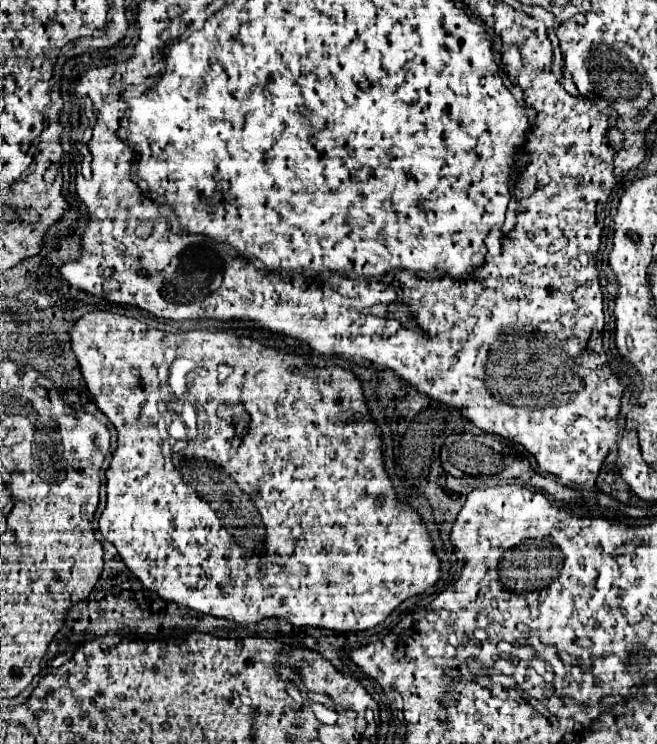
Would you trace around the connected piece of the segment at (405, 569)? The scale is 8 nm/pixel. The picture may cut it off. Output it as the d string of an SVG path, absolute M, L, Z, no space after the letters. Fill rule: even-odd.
M94 311L92 315L84 315L76 321L76 325L70 329L70 343L72 351L78 357L84 381L94 395L94 401L98 409L110 419L110 423L116 427L118 433L118 447L114 451L114 457L110 461L110 467L106 469L106 489L108 489L108 503L100 517L100 533L106 541L114 543L118 549L122 561L126 567L142 581L146 589L156 591L162 599L174 601L178 605L194 609L198 613L224 617L236 623L258 623L264 617L282 617L290 621L296 627L322 627L322 629L334 629L334 631L364 631L372 629L378 623L382 623L402 601L406 601L412 595L424 593L428 587L432 587L440 577L440 559L434 555L432 541L428 535L426 525L422 519L410 509L402 507L396 501L394 487L384 471L384 459L380 451L380 429L374 427L366 401L362 395L360 381L342 367L310 367L302 355L294 353L278 353L276 349L268 349L260 345L258 341L238 337L233 331L222 330L192 330L181 333L150 329L146 323L138 319L130 319L122 314L110 311ZM174 363L170 383L172 387L180 387L180 373L184 373L184 365L188 365L188 375L196 375L196 387L194 395L190 395L190 403L197 415L198 435L188 443L184 453L172 453L168 449L168 417L172 401L164 401L164 413L158 411L160 403L160 369L164 367L170 371L170 365ZM226 364L233 368L228 379L218 380L218 367ZM220 403L236 403L244 407L244 411L250 415L250 427L248 435L240 437L240 443L234 443L238 425L232 419L220 419L216 415L216 407ZM160 437L164 439L164 453L160 453Z

